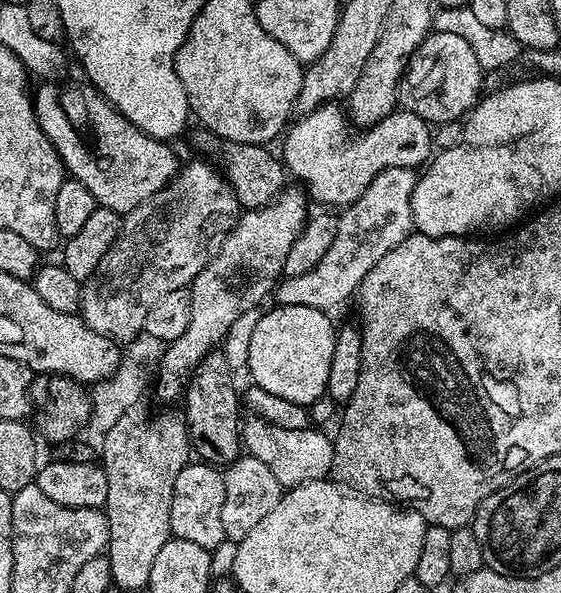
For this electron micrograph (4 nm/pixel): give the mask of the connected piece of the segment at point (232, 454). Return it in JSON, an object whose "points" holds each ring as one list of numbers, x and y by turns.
{"points":[[222,350,211,351,198,363,186,384,183,416,194,452,204,461,226,469,241,454,241,391,235,388,233,368]]}

